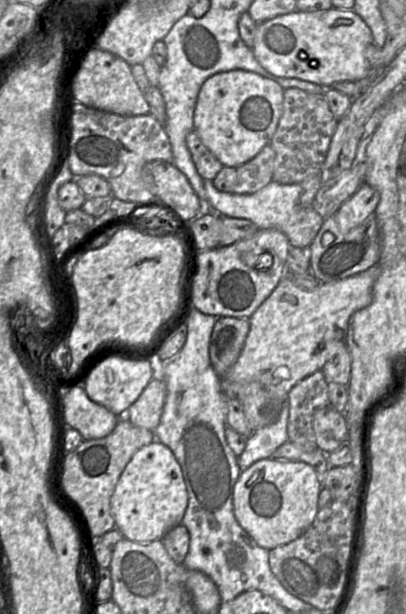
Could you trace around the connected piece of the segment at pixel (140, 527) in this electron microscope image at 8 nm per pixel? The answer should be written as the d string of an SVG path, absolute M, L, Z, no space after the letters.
M156 438L134 453L119 477L110 502L115 528L125 539L139 543L162 540L172 528L181 525L187 505L182 469L173 452Z

